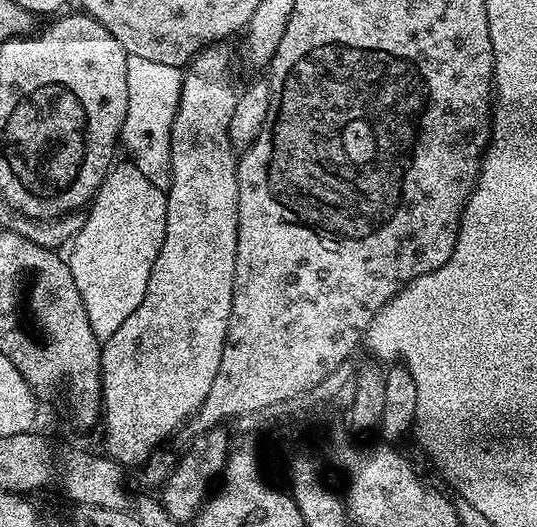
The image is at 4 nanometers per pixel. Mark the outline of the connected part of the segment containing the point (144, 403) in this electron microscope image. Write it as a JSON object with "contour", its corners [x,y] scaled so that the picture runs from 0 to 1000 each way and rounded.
{"contour":[[[404,80],[374,91],[358,120],[348,123],[337,156],[337,186],[330,201],[330,216],[322,228],[320,247],[320,304],[322,342],[311,366],[307,452],[302,454],[300,478],[279,512],[277,541],[261,579],[242,603],[192,647],[186,670],[186,712],[190,715],[190,806],[194,805],[194,843],[199,863],[218,873],[222,880],[244,884],[266,882],[283,860],[300,848],[298,843],[311,827],[320,827],[335,810],[348,806],[358,791],[371,782],[384,748],[391,748],[391,732],[399,732],[399,710],[406,710],[406,687],[413,687],[417,643],[425,632],[425,613],[432,594],[432,552],[436,550],[436,520],[439,518],[439,476],[443,474],[443,288],[428,266],[428,224],[436,218],[436,205],[443,180],[443,167],[432,161],[432,91],[430,82]]]}

